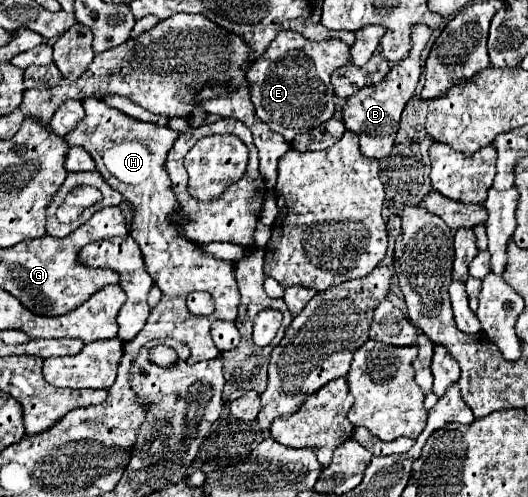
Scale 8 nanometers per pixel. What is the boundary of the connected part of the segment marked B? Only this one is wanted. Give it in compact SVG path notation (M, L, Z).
M415 25L413 27L413 37L411 37L413 39L413 49L411 49L409 57L399 61L395 67L391 67L389 75L381 83L371 85L371 87L363 87L357 95L347 99L345 109L343 109L343 123L347 125L349 131L359 135L359 139L361 139L361 153L365 157L381 159L381 157L391 153L391 147L395 143L395 135L397 135L397 129L399 129L401 111L405 109L405 105L415 95L417 83L419 83L419 77L421 77L419 57L421 57L421 51L427 45L431 33L433 31L429 27Z

